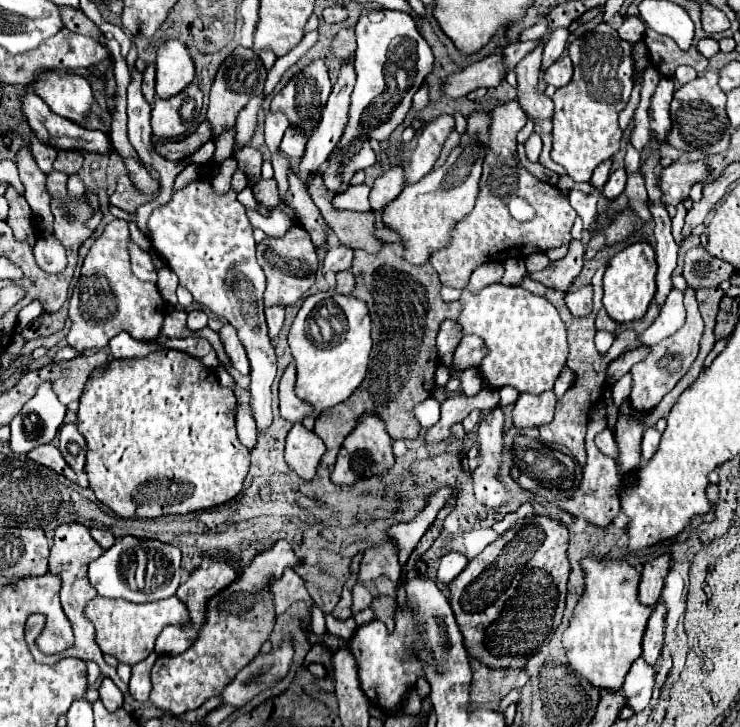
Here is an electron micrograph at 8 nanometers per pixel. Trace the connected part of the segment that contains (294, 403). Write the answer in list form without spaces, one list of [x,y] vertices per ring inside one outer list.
[[[291,362],[279,382],[279,410],[281,416],[289,422],[301,422],[303,416],[307,414],[307,410],[311,410],[309,406],[305,406],[305,402],[299,402],[299,398],[295,398],[295,364]]]

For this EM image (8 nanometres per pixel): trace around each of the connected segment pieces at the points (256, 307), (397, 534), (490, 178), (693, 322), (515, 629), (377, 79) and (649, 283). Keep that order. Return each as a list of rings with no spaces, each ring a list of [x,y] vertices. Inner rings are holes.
[[[197,180],[183,190],[177,190],[167,206],[151,214],[149,230],[153,248],[179,276],[179,284],[193,294],[193,300],[201,308],[211,310],[235,326],[239,340],[247,350],[251,368],[249,392],[253,420],[259,434],[267,432],[273,422],[271,384],[277,368],[263,314],[265,274],[255,258],[253,226],[249,224],[245,206],[237,200],[233,190],[229,190],[225,196],[217,196],[207,180]]]
[[[448,486],[440,489],[429,497],[425,508],[410,522],[396,523],[389,529],[388,534],[393,535],[399,546],[399,563],[401,567],[410,558],[426,530],[433,524],[439,511],[445,506],[452,489]]]
[[[505,102],[501,106],[497,106],[491,112],[491,122],[489,122],[489,140],[483,144],[485,148],[485,158],[483,158],[483,174],[479,180],[479,196],[477,196],[477,204],[473,208],[473,212],[455,228],[455,238],[451,240],[451,246],[447,250],[441,250],[439,254],[431,256],[431,264],[437,270],[443,286],[451,286],[451,288],[465,288],[469,282],[471,272],[487,262],[505,262],[509,258],[519,258],[525,260],[531,254],[539,254],[539,252],[547,252],[549,248],[557,248],[563,244],[571,242],[571,226],[577,218],[577,212],[571,208],[571,204],[557,192],[557,188],[537,180],[535,176],[531,176],[527,170],[523,170],[519,166],[517,160],[517,132],[525,126],[527,116],[523,112],[523,108],[517,102]],[[513,196],[525,198],[533,208],[535,208],[535,218],[531,222],[519,222],[509,214],[507,210],[507,200],[511,200]]]
[[[693,288],[685,290],[685,308],[687,308],[685,324],[675,334],[671,334],[669,338],[665,338],[659,344],[655,344],[653,352],[643,362],[639,362],[639,364],[635,364],[631,368],[633,390],[631,390],[629,398],[631,398],[631,406],[635,406],[637,412],[643,412],[643,414],[651,412],[663,400],[663,396],[669,394],[675,388],[675,384],[687,374],[687,370],[691,368],[691,364],[697,358],[699,340],[701,340],[701,334],[703,334],[703,318],[699,314],[699,308],[697,308],[693,292],[695,292]]]
[[[535,516],[533,520],[517,524],[515,530],[503,532],[449,584],[449,602],[463,632],[465,646],[469,654],[475,656],[483,666],[507,668],[519,664],[551,640],[555,628],[561,624],[561,616],[565,610],[569,576],[567,546],[569,530],[563,524],[547,516]]]
[[[363,8],[355,26],[355,34],[357,84],[351,94],[349,122],[339,144],[331,152],[331,158],[323,164],[323,180],[331,192],[347,190],[349,180],[357,170],[375,164],[375,152],[369,146],[369,138],[377,142],[389,138],[389,134],[403,122],[411,108],[413,94],[433,68],[431,48],[417,32],[415,22],[407,12]]]
[[[649,242],[629,244],[627,248],[617,252],[609,260],[607,272],[603,276],[603,288],[605,288],[603,306],[615,322],[633,322],[633,320],[639,320],[645,316],[645,312],[655,296],[655,290],[657,290],[655,288],[655,270],[657,270],[655,250]]]

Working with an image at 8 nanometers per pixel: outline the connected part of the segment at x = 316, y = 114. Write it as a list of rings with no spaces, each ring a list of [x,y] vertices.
[[[313,60],[273,96],[271,110],[281,110],[291,124],[301,124],[305,130],[313,130],[313,126],[319,124],[329,92],[331,82],[327,66],[323,60]]]

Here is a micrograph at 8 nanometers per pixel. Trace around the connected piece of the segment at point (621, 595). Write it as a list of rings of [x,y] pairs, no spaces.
[[[583,558],[581,560],[581,568],[583,568],[583,578],[585,578],[585,586],[583,586],[583,594],[573,610],[573,618],[567,626],[567,630],[563,632],[563,650],[565,656],[571,664],[571,668],[575,672],[579,672],[581,676],[585,676],[589,680],[591,686],[595,686],[597,690],[609,690],[609,692],[619,692],[621,684],[631,668],[631,664],[635,662],[635,658],[639,658],[639,650],[641,650],[641,640],[643,640],[643,630],[647,626],[647,620],[651,616],[651,606],[643,606],[637,598],[637,590],[639,590],[639,578],[641,574],[625,560],[609,560],[609,558]]]

